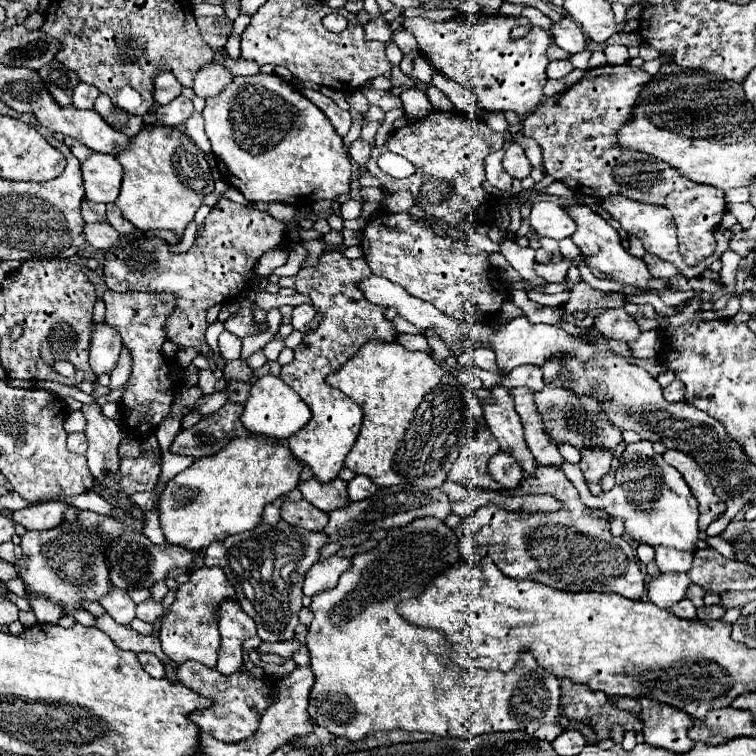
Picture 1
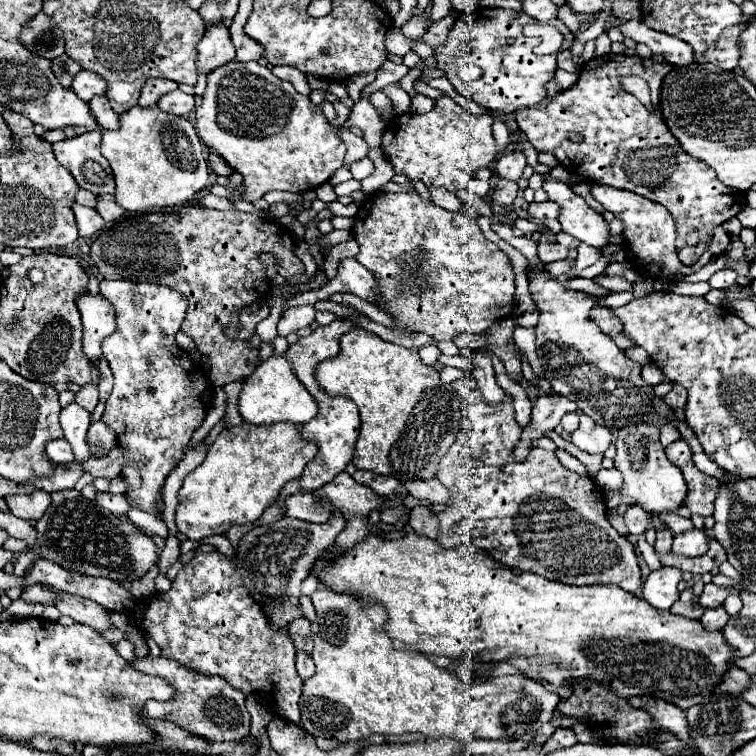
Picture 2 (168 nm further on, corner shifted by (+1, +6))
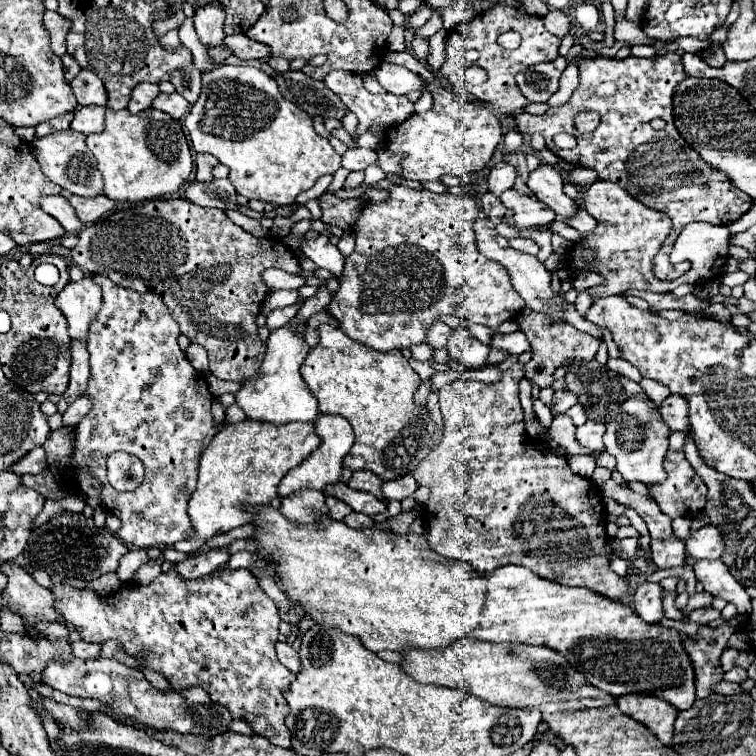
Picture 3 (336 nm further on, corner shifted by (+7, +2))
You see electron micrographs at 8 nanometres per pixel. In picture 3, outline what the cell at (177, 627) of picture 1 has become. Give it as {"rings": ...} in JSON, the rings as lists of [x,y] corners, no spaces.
{"rings":[[[170,569],[168,573],[158,575],[150,585],[124,583],[114,595],[98,595],[98,593],[92,591],[92,589],[82,589],[82,591],[80,591],[80,589],[74,589],[74,587],[70,587],[70,585],[64,585],[64,583],[52,585],[50,591],[54,591],[54,597],[56,597],[54,609],[58,609],[58,613],[62,613],[62,617],[66,617],[66,623],[74,625],[74,629],[80,633],[82,641],[88,641],[88,643],[104,643],[104,641],[108,641],[108,639],[116,639],[116,641],[122,645],[122,649],[124,649],[130,657],[138,659],[140,665],[146,663],[148,669],[162,673],[174,691],[182,691],[182,689],[188,689],[188,687],[202,687],[202,689],[210,695],[210,699],[212,699],[214,703],[220,703],[220,705],[228,707],[228,711],[230,711],[230,715],[232,715],[234,719],[246,721],[254,733],[258,733],[258,735],[270,739],[272,745],[282,747],[282,749],[290,749],[290,733],[288,733],[288,729],[286,729],[286,725],[284,725],[284,719],[286,719],[286,715],[288,715],[288,705],[286,705],[286,699],[284,699],[282,693],[284,693],[284,689],[294,681],[296,675],[294,675],[292,671],[288,671],[288,669],[278,661],[276,651],[274,651],[274,645],[276,645],[276,641],[278,641],[278,623],[280,623],[278,607],[276,607],[276,603],[258,587],[256,577],[254,577],[248,569],[232,569],[232,571],[226,569],[226,571],[220,571],[220,573],[214,575],[214,577],[208,577],[208,575],[206,575],[204,579],[194,579],[194,581],[184,581],[184,579],[180,579],[180,577]]]}

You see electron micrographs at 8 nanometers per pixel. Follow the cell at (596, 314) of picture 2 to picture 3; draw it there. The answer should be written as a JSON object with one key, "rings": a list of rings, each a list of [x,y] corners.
{"rings":[[[524,309],[516,317],[516,321],[518,321],[518,331],[522,331],[528,337],[530,347],[532,347],[532,361],[526,367],[526,379],[536,383],[540,389],[552,387],[554,371],[558,367],[562,367],[566,361],[570,361],[570,359],[590,361],[596,357],[600,341],[594,339],[592,335],[586,335],[586,333],[574,329],[566,321],[554,321],[554,325],[550,325],[550,321],[546,321],[546,317],[542,317],[542,313],[534,313],[530,309]]]}

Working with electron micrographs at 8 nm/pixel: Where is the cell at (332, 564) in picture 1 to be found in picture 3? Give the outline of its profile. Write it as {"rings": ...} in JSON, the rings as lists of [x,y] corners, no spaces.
{"rings":[[[350,513],[350,517],[344,517],[344,523],[348,527],[358,527],[358,529],[364,529],[364,527],[374,527],[374,519],[364,515],[364,513]]]}

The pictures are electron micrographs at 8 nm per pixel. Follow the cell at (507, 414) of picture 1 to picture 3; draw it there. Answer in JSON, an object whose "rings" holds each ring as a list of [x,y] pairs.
{"rings":[[[462,323],[460,327],[454,329],[454,337],[450,337],[446,347],[456,361],[460,361],[472,369],[482,369],[484,361],[490,353],[490,347],[484,345],[482,341],[478,341],[468,331],[468,323]]]}

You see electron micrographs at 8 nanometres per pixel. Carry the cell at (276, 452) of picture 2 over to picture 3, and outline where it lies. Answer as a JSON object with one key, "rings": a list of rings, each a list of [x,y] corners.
{"rings":[[[246,419],[226,425],[202,455],[198,467],[198,485],[188,501],[188,515],[196,529],[196,537],[176,543],[174,549],[192,553],[210,537],[250,523],[252,515],[244,507],[248,503],[268,505],[278,495],[280,479],[292,467],[300,465],[318,445],[320,437],[314,431],[314,423],[270,425]]]}

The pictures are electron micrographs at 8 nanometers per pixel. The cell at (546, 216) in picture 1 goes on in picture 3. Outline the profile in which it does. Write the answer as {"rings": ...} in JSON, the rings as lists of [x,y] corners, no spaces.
{"rings":[[[508,189],[506,193],[500,195],[500,201],[508,209],[512,209],[514,227],[518,227],[520,231],[530,229],[530,227],[550,225],[556,219],[556,213],[548,205],[542,205],[536,197],[528,193],[518,193],[514,189]]]}

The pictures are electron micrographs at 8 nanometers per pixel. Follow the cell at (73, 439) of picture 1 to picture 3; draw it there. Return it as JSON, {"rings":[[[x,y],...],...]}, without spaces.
{"rings":[[[42,447],[26,453],[26,457],[22,457],[22,461],[16,461],[14,465],[10,465],[10,471],[24,475],[24,473],[40,473],[42,469],[46,469],[46,453]]]}

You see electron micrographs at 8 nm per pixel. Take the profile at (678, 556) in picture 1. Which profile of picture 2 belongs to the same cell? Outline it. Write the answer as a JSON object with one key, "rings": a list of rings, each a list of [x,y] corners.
{"rings":[[[692,529],[680,535],[674,535],[672,553],[684,557],[698,557],[708,551],[708,535],[700,529]]]}

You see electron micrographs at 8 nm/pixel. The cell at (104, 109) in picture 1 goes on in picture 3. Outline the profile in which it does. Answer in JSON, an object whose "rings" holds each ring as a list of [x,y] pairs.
{"rings":[[[80,107],[74,111],[74,119],[70,123],[70,129],[80,131],[84,135],[90,133],[102,133],[104,129],[104,107]]]}

